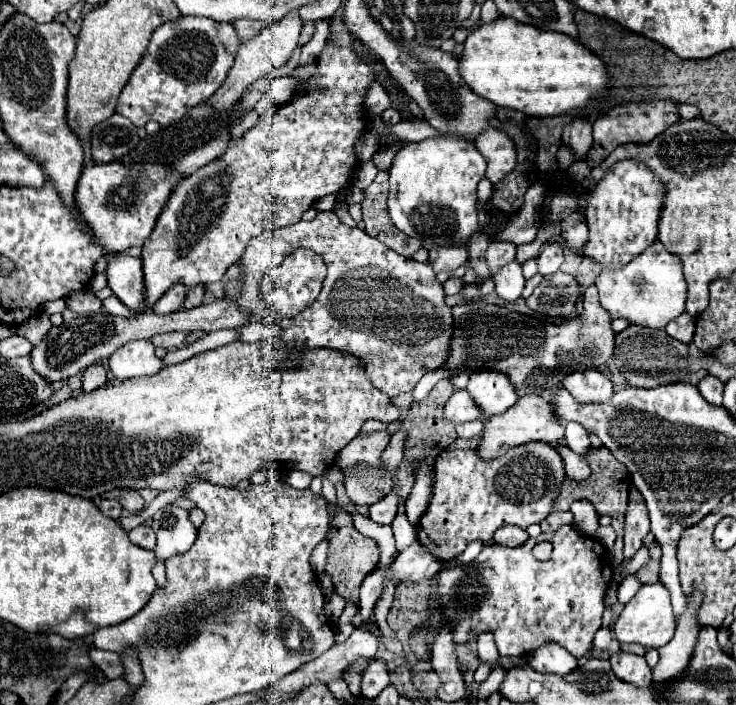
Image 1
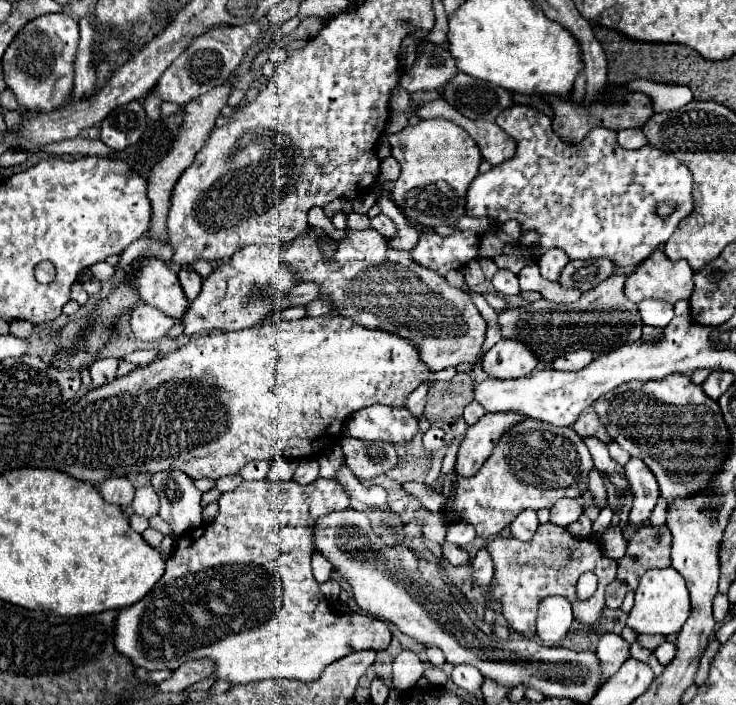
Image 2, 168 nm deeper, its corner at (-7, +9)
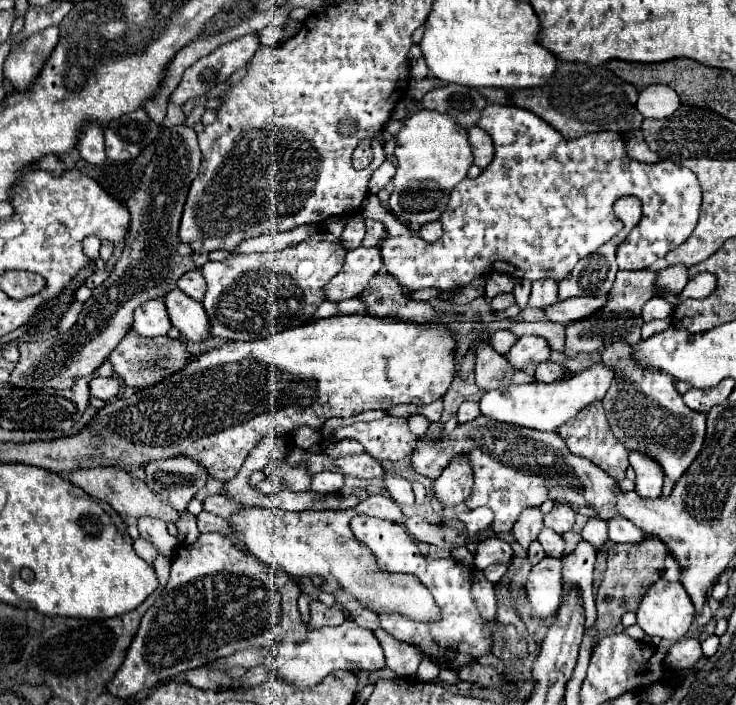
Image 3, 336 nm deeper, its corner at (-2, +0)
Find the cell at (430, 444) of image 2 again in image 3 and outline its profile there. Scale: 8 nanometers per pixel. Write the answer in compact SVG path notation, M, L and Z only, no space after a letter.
M412 415L412 417L408 419L408 425L410 425L410 431L412 431L416 437L424 437L426 431L428 431L430 421L428 421L424 415Z

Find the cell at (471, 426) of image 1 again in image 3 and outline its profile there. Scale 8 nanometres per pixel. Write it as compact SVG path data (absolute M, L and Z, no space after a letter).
M464 401L456 413L458 417L458 423L468 423L468 421L474 421L476 417L480 417L480 409L478 409L478 403L472 403L472 401Z

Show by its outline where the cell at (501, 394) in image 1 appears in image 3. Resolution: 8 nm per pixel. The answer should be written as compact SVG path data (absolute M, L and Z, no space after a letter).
M518 337L512 349L504 355L512 367L526 369L528 365L538 365L550 357L550 345L544 337Z

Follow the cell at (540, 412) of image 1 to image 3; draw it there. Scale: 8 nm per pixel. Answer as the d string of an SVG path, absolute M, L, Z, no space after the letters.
M456 455L442 471L442 475L436 479L434 491L436 497L442 501L442 505L458 505L470 495L472 485L474 479L470 459L464 455Z

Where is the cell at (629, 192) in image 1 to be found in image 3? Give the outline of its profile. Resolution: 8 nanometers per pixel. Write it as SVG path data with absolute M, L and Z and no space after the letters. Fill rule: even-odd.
M488 105L478 121L478 127L482 127L492 137L496 155L478 179L466 179L452 191L448 207L440 217L444 225L444 235L436 243L426 243L418 235L386 235L382 239L384 269L412 291L424 287L446 291L456 283L468 285L476 275L488 273L492 269L528 281L544 277L560 281L582 257L594 253L622 229L622 221L612 213L612 203L622 193L632 193L642 201L642 219L638 225L632 227L622 245L618 245L616 262L619 270L642 270L650 267L668 251L684 243L698 223L702 193L696 175L690 169L678 167L670 161L648 165L626 157L622 149L622 135L618 133L598 131L566 141L546 121L540 121L540 117L536 117L534 113L528 113L526 109L514 105ZM628 241L636 245L632 253L624 249Z

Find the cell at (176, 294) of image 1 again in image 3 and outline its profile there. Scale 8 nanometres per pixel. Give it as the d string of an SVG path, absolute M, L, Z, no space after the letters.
M198 269L184 273L184 275L178 279L178 287L180 287L188 297L192 297L194 301L202 301L204 291L206 291L204 277L200 275Z

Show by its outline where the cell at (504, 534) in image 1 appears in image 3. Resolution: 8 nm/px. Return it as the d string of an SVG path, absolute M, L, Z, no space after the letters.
M526 509L526 511L518 517L516 525L512 527L512 535L514 535L514 539L516 539L524 549L528 549L530 543L536 541L536 537L540 535L542 527L544 527L544 525L542 525L542 513L540 513L540 509Z

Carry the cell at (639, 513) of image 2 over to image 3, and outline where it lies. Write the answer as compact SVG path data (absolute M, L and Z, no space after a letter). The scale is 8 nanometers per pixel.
M632 451L630 467L636 471L634 491L640 493L640 497L644 497L644 499L656 499L660 495L662 483L664 483L664 473L662 473L660 465L654 459Z

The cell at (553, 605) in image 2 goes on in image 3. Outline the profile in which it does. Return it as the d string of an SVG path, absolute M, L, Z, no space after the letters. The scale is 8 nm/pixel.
M546 557L538 565L534 565L528 575L526 593L532 607L532 617L538 621L554 619L562 605L564 585L560 571L560 559Z

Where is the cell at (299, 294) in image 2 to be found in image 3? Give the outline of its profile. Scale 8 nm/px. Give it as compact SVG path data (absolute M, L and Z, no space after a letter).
M358 247L346 255L346 261L336 277L324 289L326 301L342 301L350 297L358 297L368 281L382 269L380 247Z

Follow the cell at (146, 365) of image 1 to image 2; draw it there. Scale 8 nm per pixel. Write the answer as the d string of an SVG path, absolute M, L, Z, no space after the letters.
M139 304L131 312L131 328L139 340L159 340L173 324L175 320L171 316L165 316L161 310L149 304Z

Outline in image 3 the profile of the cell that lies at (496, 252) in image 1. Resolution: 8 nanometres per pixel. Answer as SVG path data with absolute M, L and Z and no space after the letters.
M500 293L500 295L496 295L496 297L490 301L490 305L492 305L494 311L504 311L504 309L508 309L512 303L514 303L512 293Z

